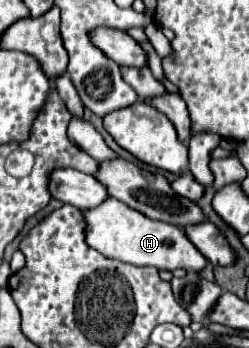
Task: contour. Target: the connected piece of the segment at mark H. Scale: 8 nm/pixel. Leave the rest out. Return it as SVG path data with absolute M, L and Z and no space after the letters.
M104 199L102 205L92 207L82 211L84 215L84 235L86 235L86 243L100 251L102 255L110 257L110 259L118 259L124 263L132 263L132 265L152 265L156 269L192 269L192 271L200 271L206 267L206 259L202 257L202 253L198 253L198 249L194 249L194 245L188 241L188 237L182 233L182 229L178 229L176 225L164 223L164 221L154 221L148 219L146 215L138 213L136 209L130 209L126 203L118 201L118 199Z

